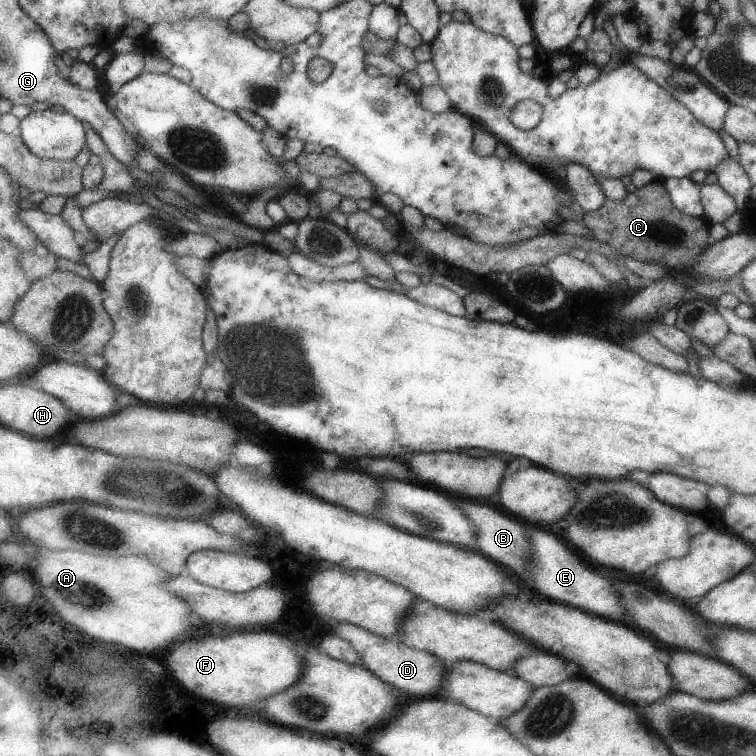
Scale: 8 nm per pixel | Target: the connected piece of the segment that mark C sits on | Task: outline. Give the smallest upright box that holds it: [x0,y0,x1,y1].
[582,179,711,268]

